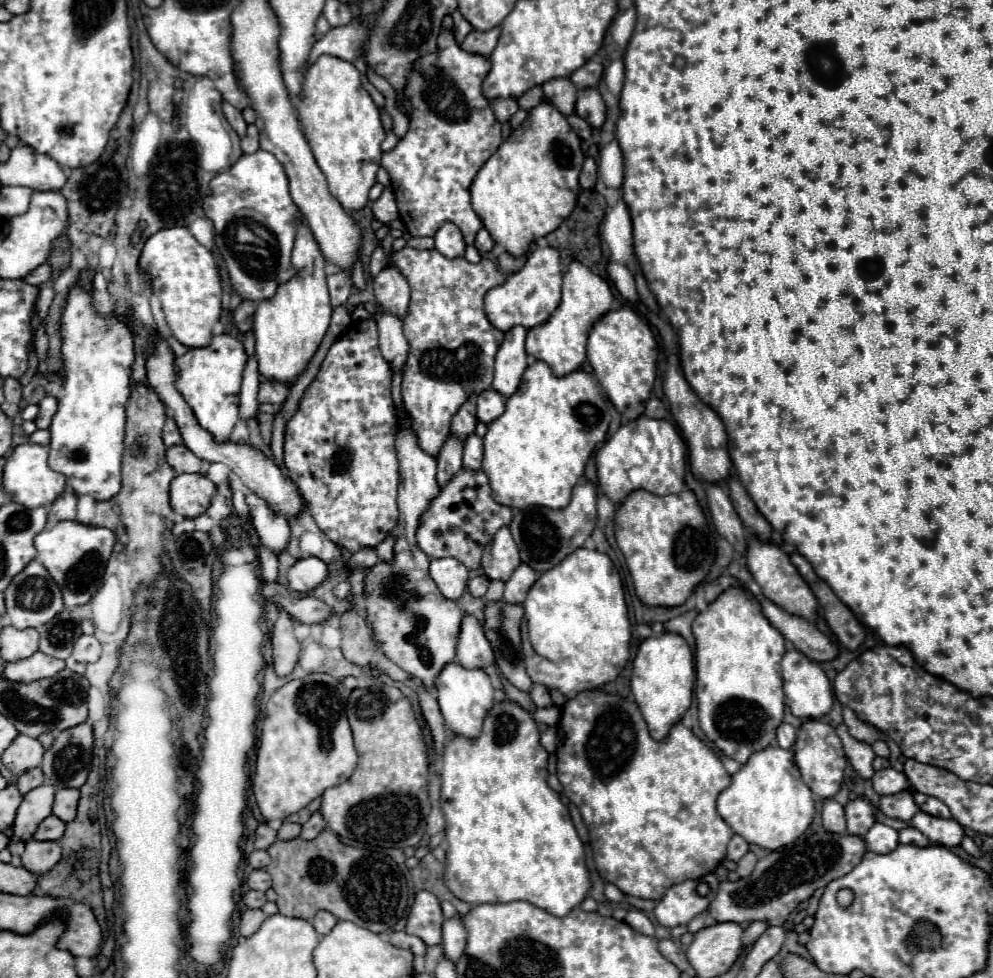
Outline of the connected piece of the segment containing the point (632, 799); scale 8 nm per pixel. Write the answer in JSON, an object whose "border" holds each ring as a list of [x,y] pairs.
{"border":[[[591,690],[591,692],[581,692],[579,696],[575,696],[575,698],[571,698],[571,700],[567,700],[563,704],[563,712],[561,712],[557,732],[559,732],[557,778],[563,784],[565,796],[581,810],[581,816],[583,816],[587,828],[589,828],[589,834],[591,834],[591,848],[593,848],[595,866],[597,866],[597,870],[599,870],[599,874],[601,874],[601,878],[605,882],[615,884],[621,892],[625,892],[629,896],[659,900],[659,898],[665,896],[665,890],[669,890],[669,886],[675,886],[677,882],[685,882],[685,880],[693,880],[693,878],[701,878],[705,874],[711,874],[725,860],[727,844],[729,844],[729,840],[733,836],[733,830],[717,814],[717,794],[721,794],[721,790],[725,790],[725,786],[729,786],[729,774],[723,768],[719,756],[707,744],[703,744],[689,728],[685,728],[679,722],[679,724],[675,724],[671,728],[671,734],[669,734],[667,740],[655,742],[649,736],[645,720],[643,720],[643,716],[641,716],[635,702],[631,702],[627,698],[621,698],[621,696],[605,694],[601,690]]]}

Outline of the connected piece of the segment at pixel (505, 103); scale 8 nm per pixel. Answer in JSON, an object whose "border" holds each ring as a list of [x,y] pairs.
{"border":[[[499,98],[499,100],[493,100],[491,106],[493,106],[493,112],[501,124],[507,124],[511,120],[511,116],[519,110],[517,100],[501,100]]]}

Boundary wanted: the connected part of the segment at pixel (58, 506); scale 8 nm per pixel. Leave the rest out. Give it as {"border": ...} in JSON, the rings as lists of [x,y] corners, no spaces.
{"border":[[[65,490],[53,504],[49,510],[49,526],[53,526],[55,522],[61,520],[75,520],[75,508],[77,508],[77,494],[73,494],[73,490]]]}

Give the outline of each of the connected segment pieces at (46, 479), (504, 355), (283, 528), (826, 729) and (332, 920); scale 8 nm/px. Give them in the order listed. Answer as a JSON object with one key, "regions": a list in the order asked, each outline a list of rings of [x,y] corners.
{"regions":[[[[25,442],[13,448],[13,452],[7,456],[5,468],[3,468],[3,488],[11,496],[13,502],[23,504],[27,508],[37,508],[51,504],[63,490],[65,490],[65,476],[51,470],[47,464],[49,448],[33,442]]],[[[515,326],[505,334],[505,340],[495,356],[493,390],[509,398],[509,394],[513,394],[519,386],[525,366],[529,366],[529,358],[525,354],[525,328]]],[[[253,492],[247,494],[247,504],[249,504],[253,528],[257,530],[261,542],[275,554],[285,550],[289,542],[289,522],[285,522],[281,514],[273,514],[273,510],[265,506],[265,500],[257,498],[257,494]]],[[[821,720],[803,722],[799,728],[799,734],[797,734],[793,752],[795,752],[795,764],[801,772],[801,778],[811,788],[811,792],[823,800],[833,798],[833,794],[837,794],[841,788],[843,776],[845,776],[845,766],[847,766],[847,756],[845,756],[843,744],[841,744],[835,728],[831,728],[829,724],[825,724]]],[[[319,910],[319,912],[315,914],[315,918],[313,918],[313,928],[315,928],[321,936],[329,934],[335,924],[337,924],[337,918],[335,918],[331,912],[325,912],[325,910]]]]}

